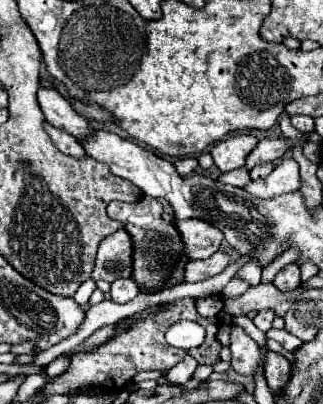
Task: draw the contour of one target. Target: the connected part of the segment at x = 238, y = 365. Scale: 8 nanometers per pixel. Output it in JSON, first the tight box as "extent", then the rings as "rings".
{"extent":[230,323,260,375],"rings":[[[232,323],[232,331],[230,331],[230,351],[232,351],[232,361],[230,365],[242,373],[242,375],[254,375],[256,367],[260,363],[260,349],[258,345],[246,335],[246,331]]]}

